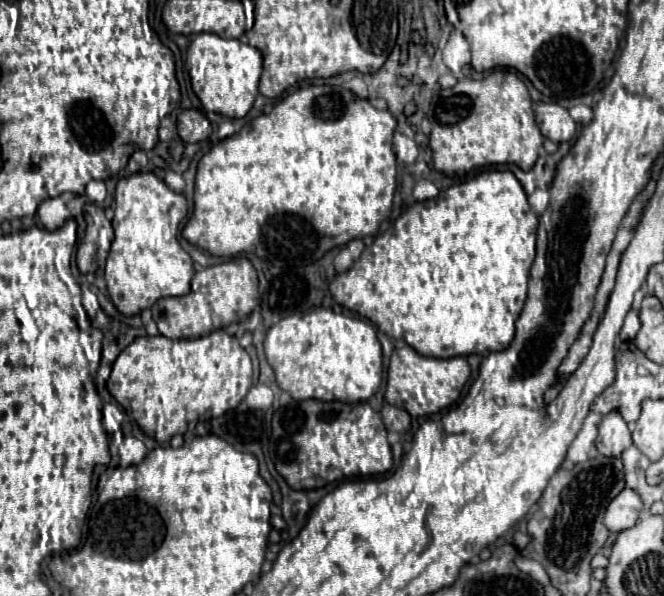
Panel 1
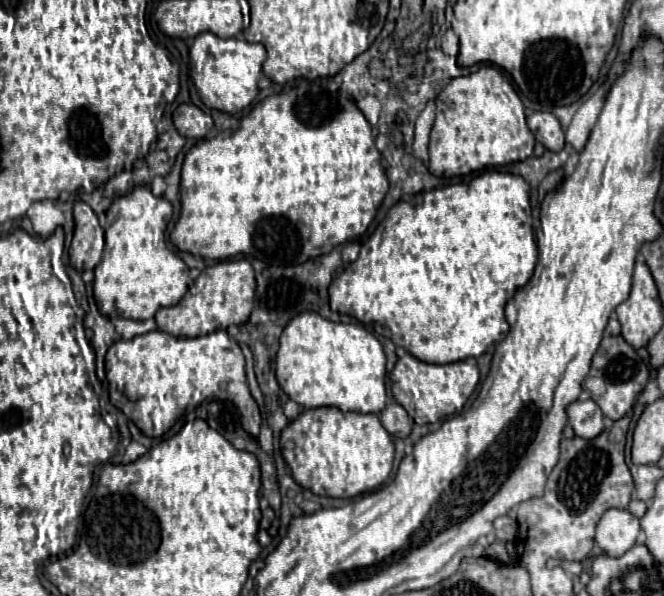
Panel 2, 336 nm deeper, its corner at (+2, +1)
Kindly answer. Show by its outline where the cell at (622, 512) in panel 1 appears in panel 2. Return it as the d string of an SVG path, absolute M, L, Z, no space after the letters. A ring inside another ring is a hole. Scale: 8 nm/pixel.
M609 509L597 525L595 543L609 557L621 557L635 545L639 531L639 519L627 509Z

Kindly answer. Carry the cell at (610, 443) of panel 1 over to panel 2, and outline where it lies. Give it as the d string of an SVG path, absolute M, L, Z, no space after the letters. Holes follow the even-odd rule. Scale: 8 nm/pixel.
M593 399L573 401L567 405L567 417L575 435L583 439L597 437L603 431L603 413Z

